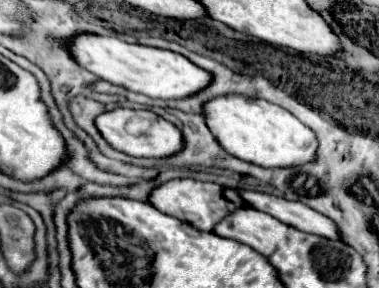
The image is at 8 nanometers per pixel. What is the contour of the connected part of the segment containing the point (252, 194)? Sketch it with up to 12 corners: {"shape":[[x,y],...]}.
{"shape":[[240,191],[250,207],[290,227],[342,239],[332,219],[298,201]]}

